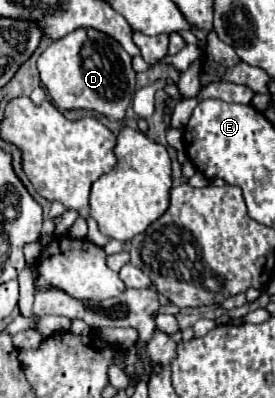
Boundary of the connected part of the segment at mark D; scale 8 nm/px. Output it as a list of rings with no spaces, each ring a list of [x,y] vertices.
[[[75,29],[53,41],[37,59],[41,81],[59,109],[93,109],[111,121],[125,117],[135,93],[131,55],[97,29]]]

